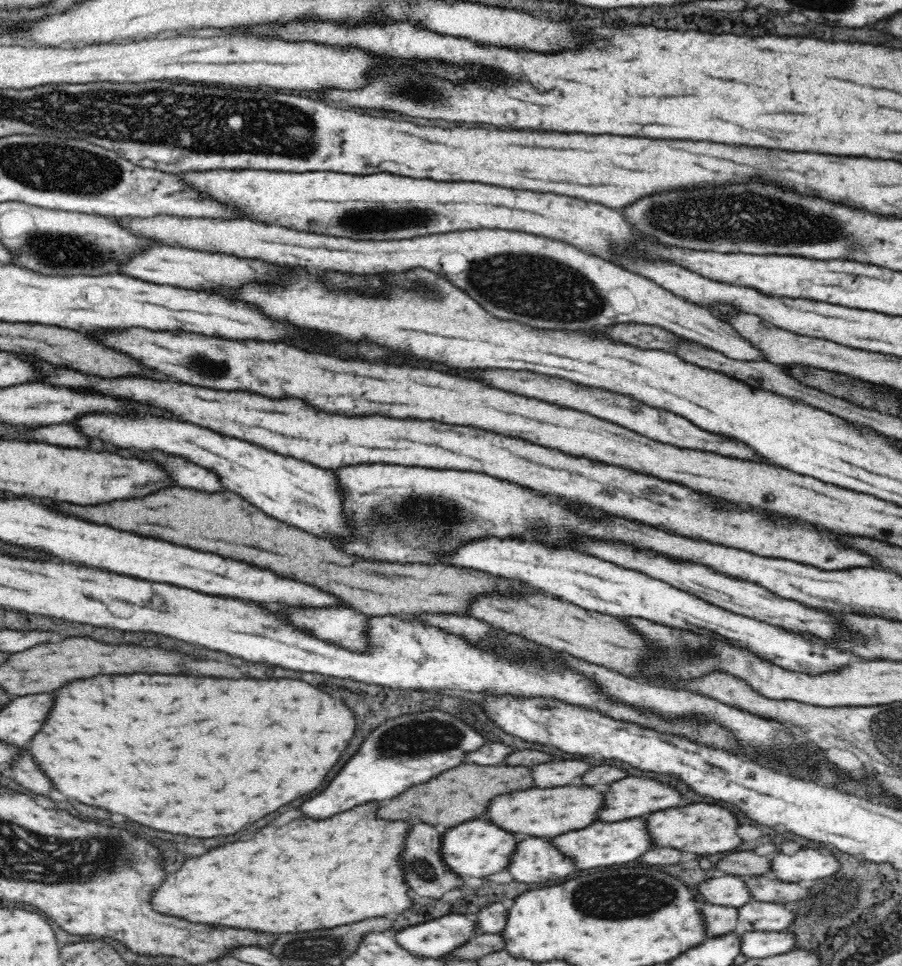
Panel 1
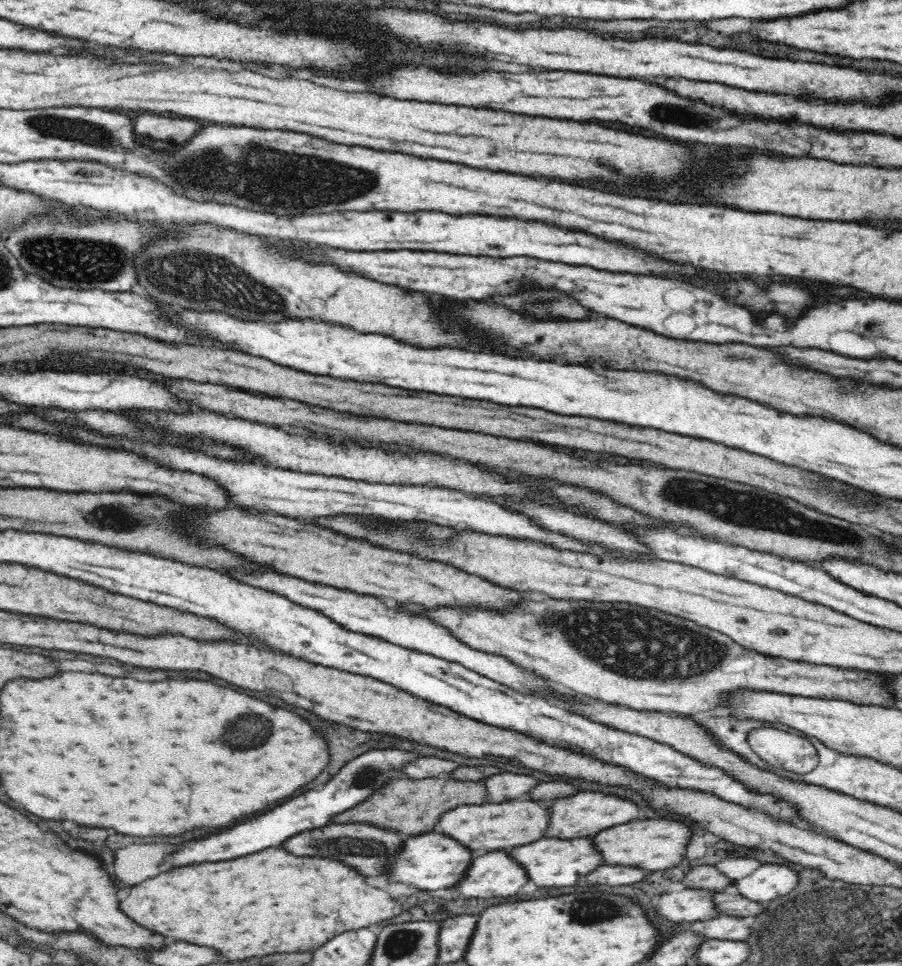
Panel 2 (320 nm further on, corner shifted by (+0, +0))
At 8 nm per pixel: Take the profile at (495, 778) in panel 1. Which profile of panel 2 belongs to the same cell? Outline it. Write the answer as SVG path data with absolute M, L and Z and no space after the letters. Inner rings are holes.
M426 778L426 780L392 780L386 782L380 790L376 790L372 796L368 796L358 806L336 814L332 822L336 824L374 824L378 828L386 830L398 830L406 834L422 834L430 830L438 816L462 806L462 804L480 804L484 802L484 784L480 782L456 782L456 780L442 780L442 778Z

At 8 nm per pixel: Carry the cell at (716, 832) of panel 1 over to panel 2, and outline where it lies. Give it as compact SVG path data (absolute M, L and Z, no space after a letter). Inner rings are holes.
M636 820L624 826L608 828L592 840L600 850L604 864L610 866L636 866L642 870L664 870L676 866L686 854L686 844L695 828L692 824L674 820Z

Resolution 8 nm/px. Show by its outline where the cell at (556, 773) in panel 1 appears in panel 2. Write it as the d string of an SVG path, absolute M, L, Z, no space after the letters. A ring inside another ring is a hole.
M496 774L484 780L486 790L488 790L488 798L490 802L506 802L506 800L514 800L518 796L524 796L526 792L530 792L530 788L534 788L538 782L532 776L522 776L522 774Z

